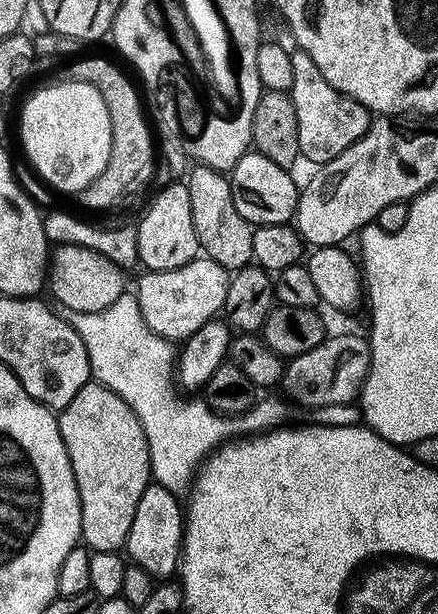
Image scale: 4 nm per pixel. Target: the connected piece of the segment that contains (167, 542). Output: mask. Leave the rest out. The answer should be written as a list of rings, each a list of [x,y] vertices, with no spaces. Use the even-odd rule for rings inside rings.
[[[150,485],[139,497],[135,517],[131,521],[131,533],[123,548],[129,563],[139,565],[154,581],[169,581],[178,574],[181,565],[181,536],[185,533],[183,503],[166,487]]]

